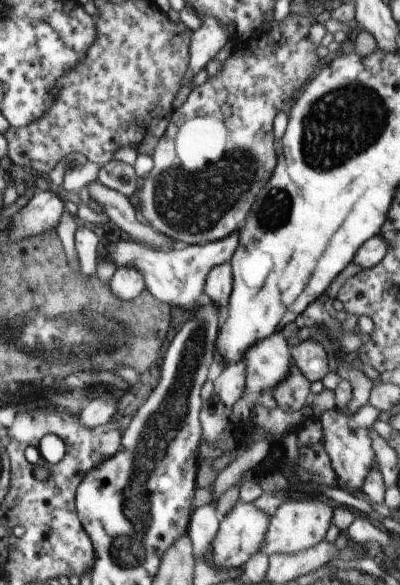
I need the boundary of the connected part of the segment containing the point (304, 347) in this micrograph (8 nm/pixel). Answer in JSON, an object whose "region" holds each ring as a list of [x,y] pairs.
{"region":[[[308,338],[290,347],[290,357],[300,372],[310,381],[321,380],[329,371],[327,353],[314,338]]]}

